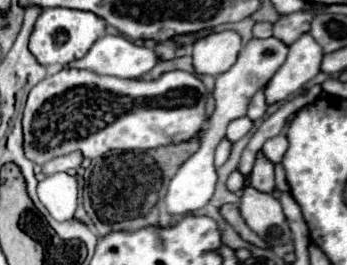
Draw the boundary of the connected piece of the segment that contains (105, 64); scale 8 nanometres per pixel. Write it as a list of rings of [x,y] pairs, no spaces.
[[[103,35],[95,41],[93,49],[81,59],[71,63],[79,69],[89,69],[99,75],[115,75],[137,79],[157,65],[159,57],[153,49],[131,43],[129,39],[117,35]]]

